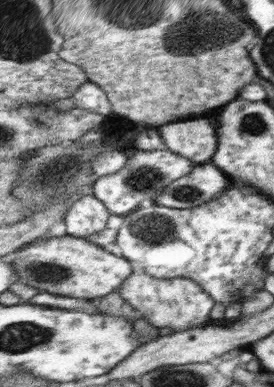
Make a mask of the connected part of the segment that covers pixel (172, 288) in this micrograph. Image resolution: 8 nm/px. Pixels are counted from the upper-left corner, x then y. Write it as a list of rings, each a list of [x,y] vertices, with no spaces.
[[[133,273],[129,280],[120,288],[121,297],[133,308],[142,312],[142,318],[147,319],[155,328],[171,328],[174,332],[183,332],[203,326],[207,321],[209,309],[213,307],[213,298],[203,293],[203,289],[191,279],[157,279],[149,273]]]

